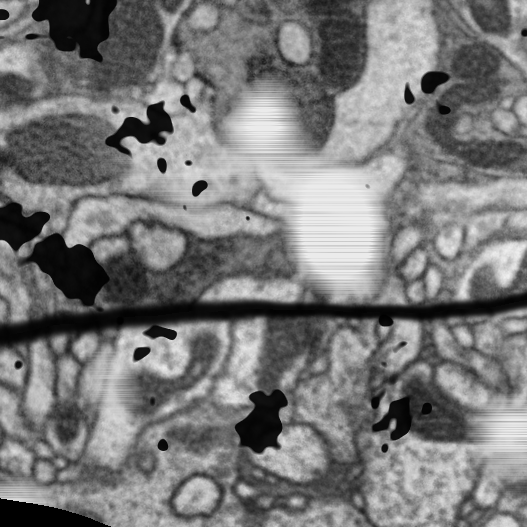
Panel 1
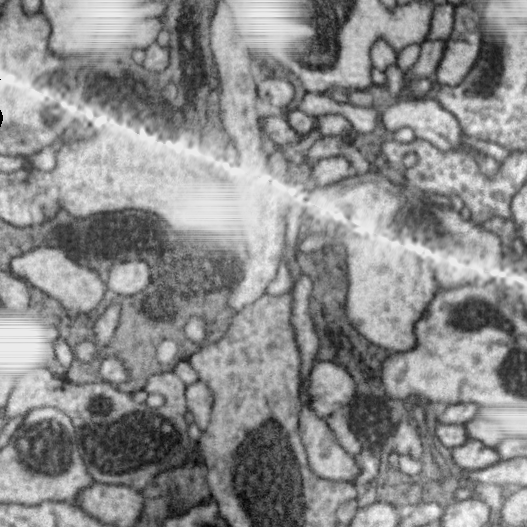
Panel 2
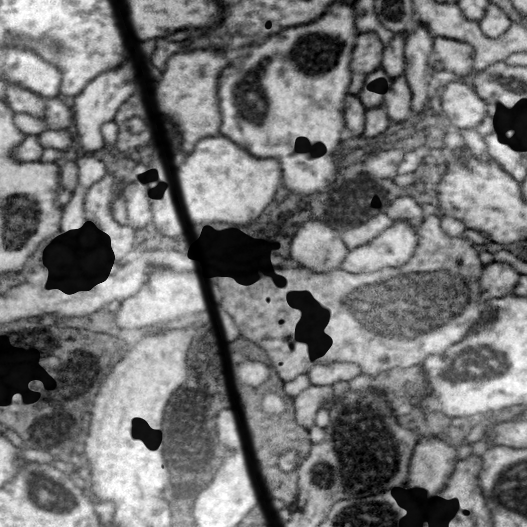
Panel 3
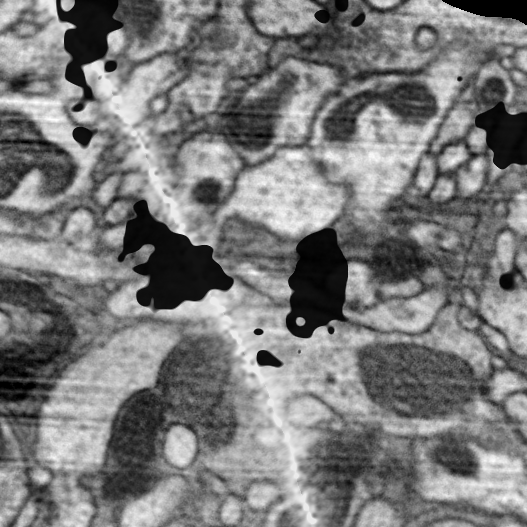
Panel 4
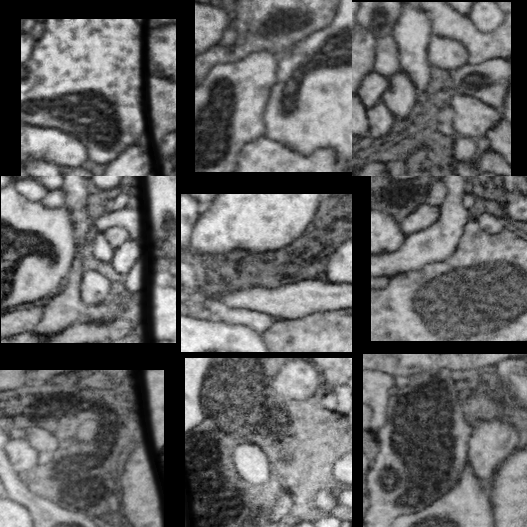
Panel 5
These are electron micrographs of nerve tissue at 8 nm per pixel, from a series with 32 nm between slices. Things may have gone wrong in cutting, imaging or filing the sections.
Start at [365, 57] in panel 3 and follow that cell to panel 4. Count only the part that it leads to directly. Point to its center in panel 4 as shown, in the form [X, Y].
[460, 118]

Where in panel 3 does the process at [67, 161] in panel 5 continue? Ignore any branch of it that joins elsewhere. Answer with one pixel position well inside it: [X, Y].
[22, 67]

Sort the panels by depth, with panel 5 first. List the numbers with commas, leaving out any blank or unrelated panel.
5, 1, 4, 2, 3

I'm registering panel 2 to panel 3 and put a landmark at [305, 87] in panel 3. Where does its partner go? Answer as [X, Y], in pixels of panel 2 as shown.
[482, 365]

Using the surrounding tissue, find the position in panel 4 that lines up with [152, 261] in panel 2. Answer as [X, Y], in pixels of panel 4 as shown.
[173, 418]

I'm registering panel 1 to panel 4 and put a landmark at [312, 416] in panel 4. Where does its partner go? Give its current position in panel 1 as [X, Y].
[160, 93]

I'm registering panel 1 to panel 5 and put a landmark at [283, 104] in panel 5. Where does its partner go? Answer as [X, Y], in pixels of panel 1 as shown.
[209, 351]

